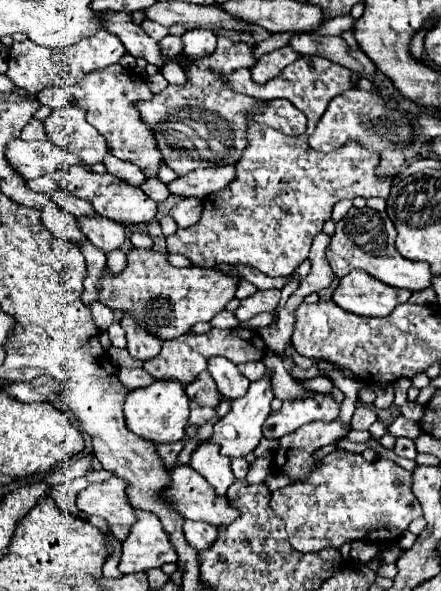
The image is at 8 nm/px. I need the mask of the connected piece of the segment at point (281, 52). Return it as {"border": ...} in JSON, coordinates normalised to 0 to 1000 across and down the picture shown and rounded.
{"border":[[[658,78],[617,85],[617,88],[599,91],[599,95],[585,102],[585,108],[567,118],[567,122],[571,122],[571,132],[576,132],[576,139],[599,142],[603,135],[626,132],[644,112],[662,108],[662,105],[676,102],[676,98],[680,98],[676,88],[667,88]]]}

